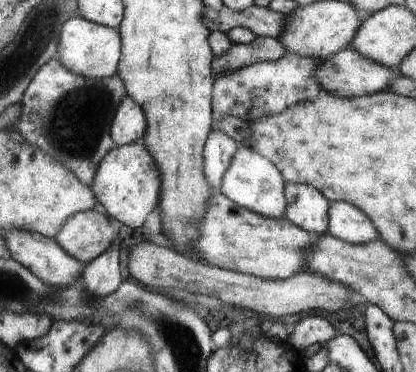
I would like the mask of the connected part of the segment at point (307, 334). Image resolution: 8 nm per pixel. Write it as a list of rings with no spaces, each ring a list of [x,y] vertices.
[[[313,315],[301,319],[297,325],[290,328],[287,343],[295,350],[304,351],[313,343],[323,345],[329,339],[335,339],[333,335],[335,335],[333,325],[327,319]]]

